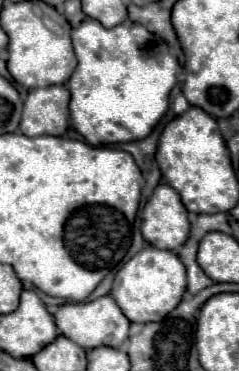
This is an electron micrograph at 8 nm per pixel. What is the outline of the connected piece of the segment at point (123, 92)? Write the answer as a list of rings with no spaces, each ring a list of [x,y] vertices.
[[[85,18],[79,28],[71,32],[75,56],[79,60],[67,86],[71,92],[69,102],[71,127],[93,146],[119,144],[147,138],[159,124],[169,108],[169,92],[177,84],[181,72],[179,60],[169,52],[169,46],[141,24],[123,22],[115,28],[103,28],[97,20]]]

